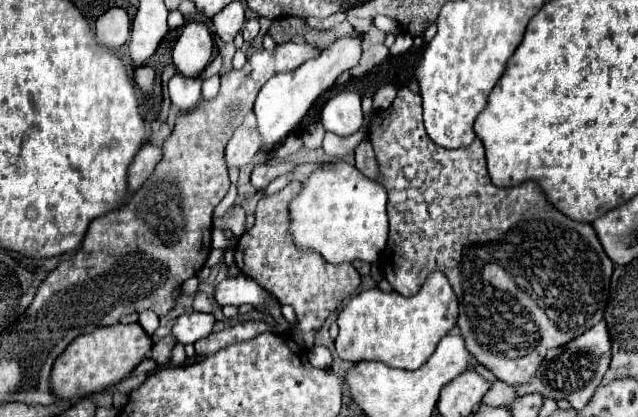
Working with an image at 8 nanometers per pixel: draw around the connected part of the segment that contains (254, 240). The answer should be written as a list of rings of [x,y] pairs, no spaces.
[[[289,182],[281,192],[273,196],[261,196],[255,210],[255,226],[245,232],[235,248],[235,264],[239,270],[261,284],[273,294],[279,304],[291,304],[297,312],[297,324],[293,326],[293,340],[305,350],[313,346],[315,332],[323,326],[325,318],[337,310],[337,306],[355,292],[361,278],[353,264],[329,264],[321,254],[313,250],[301,250],[289,234],[289,202],[301,192],[303,182]]]

